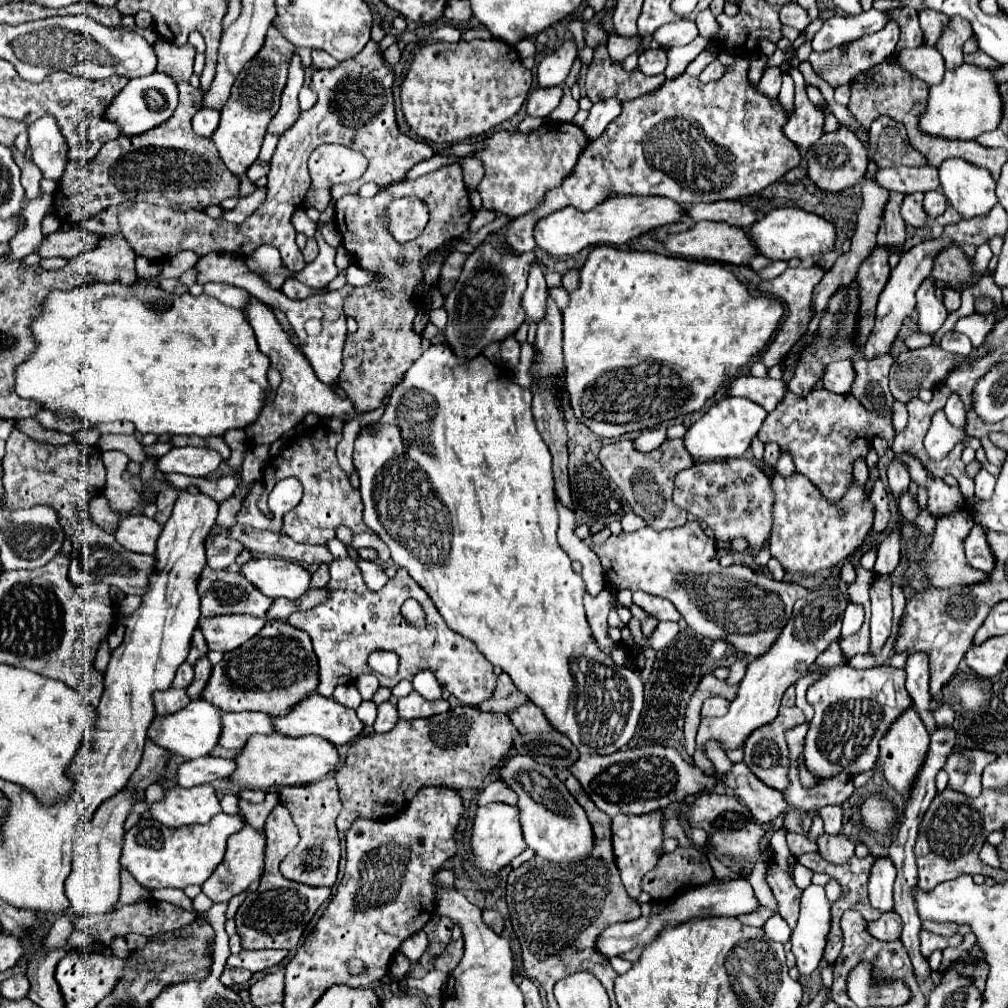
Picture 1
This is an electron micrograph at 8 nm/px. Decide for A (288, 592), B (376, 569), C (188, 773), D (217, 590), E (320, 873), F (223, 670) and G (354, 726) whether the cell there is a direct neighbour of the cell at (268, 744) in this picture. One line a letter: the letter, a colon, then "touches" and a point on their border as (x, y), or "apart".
A: apart
B: apart
C: touches (234, 769)
D: apart
E: touches (306, 783)
F: apart
G: touches (305, 736)

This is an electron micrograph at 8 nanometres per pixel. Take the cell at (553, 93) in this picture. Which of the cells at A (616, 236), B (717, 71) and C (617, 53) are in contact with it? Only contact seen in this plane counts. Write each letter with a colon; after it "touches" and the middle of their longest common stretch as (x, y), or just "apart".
A: apart
B: apart
C: apart

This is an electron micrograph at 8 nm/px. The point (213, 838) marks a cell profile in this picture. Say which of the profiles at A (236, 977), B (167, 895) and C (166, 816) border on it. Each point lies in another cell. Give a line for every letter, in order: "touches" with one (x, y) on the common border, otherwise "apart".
A: apart
B: touches (167, 887)
C: touches (184, 825)

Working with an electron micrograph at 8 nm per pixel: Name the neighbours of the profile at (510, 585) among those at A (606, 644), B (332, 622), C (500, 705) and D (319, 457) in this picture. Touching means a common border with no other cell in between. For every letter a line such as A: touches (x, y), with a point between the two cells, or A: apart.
A: touches (590, 627)
B: touches (443, 618)
C: touches (516, 687)
D: touches (371, 528)

